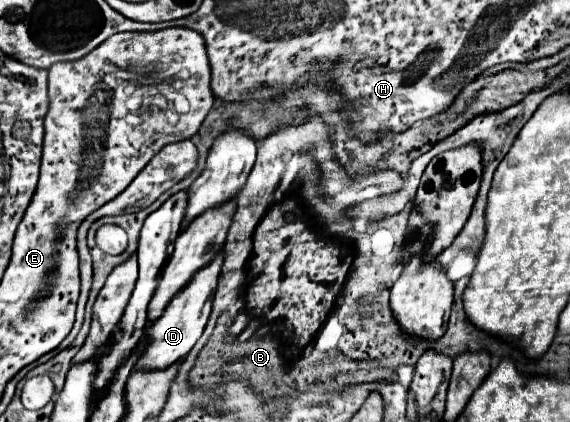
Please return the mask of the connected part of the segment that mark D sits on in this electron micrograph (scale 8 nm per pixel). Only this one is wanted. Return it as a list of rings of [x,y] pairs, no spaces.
[[[222,252],[212,260],[212,264],[208,264],[208,268],[202,268],[202,272],[198,272],[198,276],[194,276],[194,280],[178,296],[174,296],[174,300],[170,302],[170,308],[166,308],[164,316],[148,328],[146,346],[144,346],[142,356],[136,362],[134,370],[140,370],[140,372],[164,370],[164,368],[176,364],[178,360],[182,360],[194,348],[194,344],[202,336],[204,326],[210,316],[214,290],[216,290],[218,276],[220,276],[220,266],[222,266]]]

